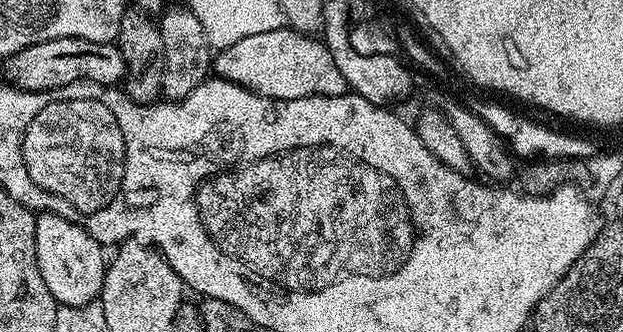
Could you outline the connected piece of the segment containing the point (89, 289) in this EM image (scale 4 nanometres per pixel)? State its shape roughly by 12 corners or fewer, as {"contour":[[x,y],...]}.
{"contour":[[38,213],[35,252],[58,304],[100,299],[107,254],[91,232]]}

